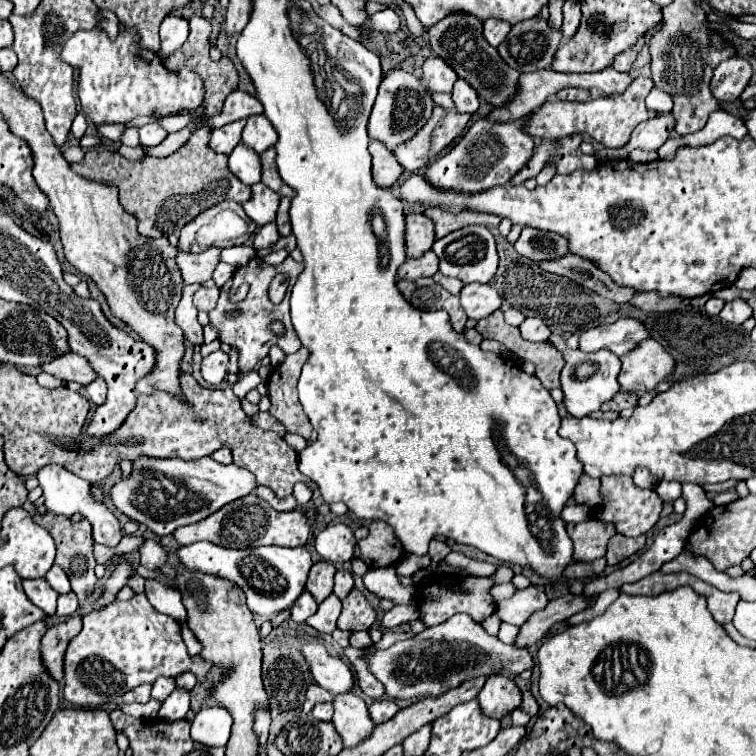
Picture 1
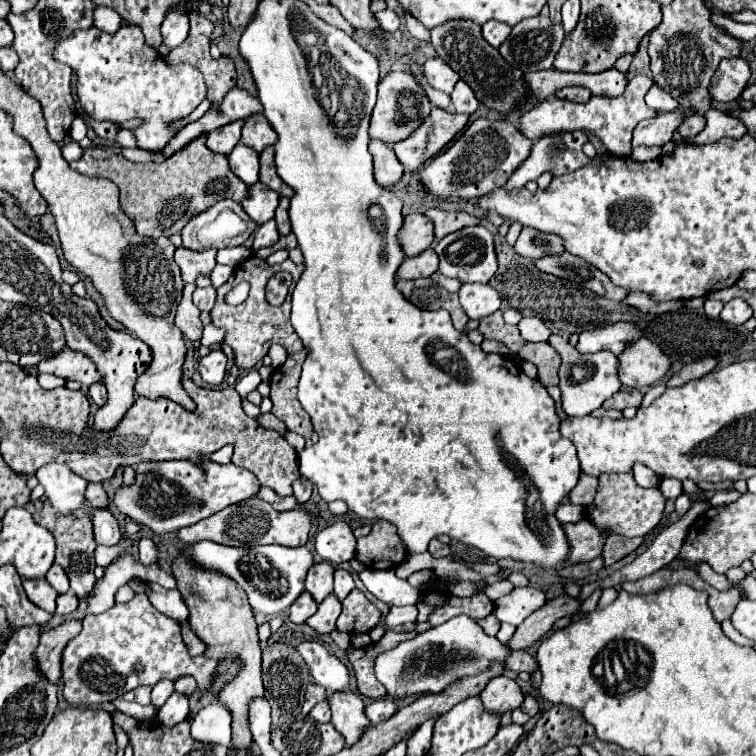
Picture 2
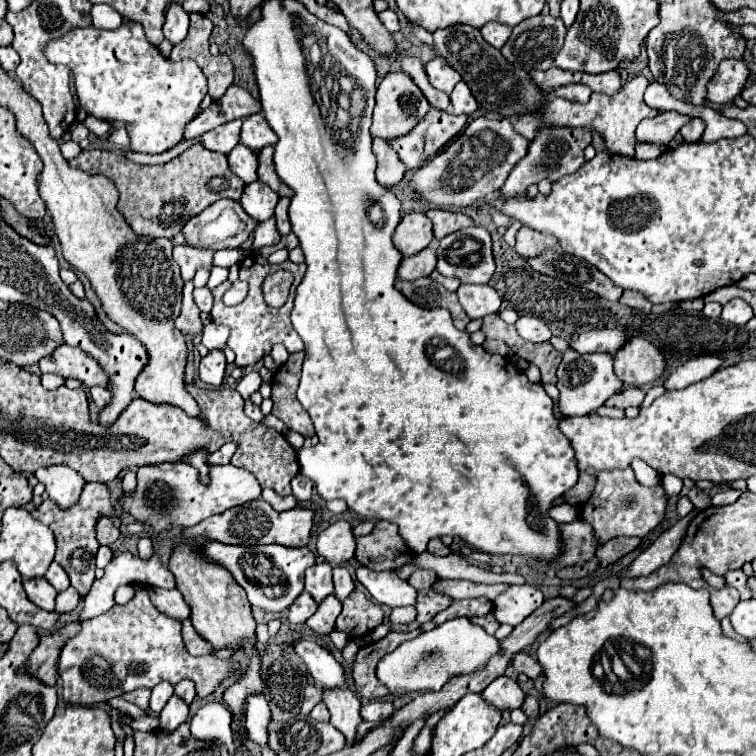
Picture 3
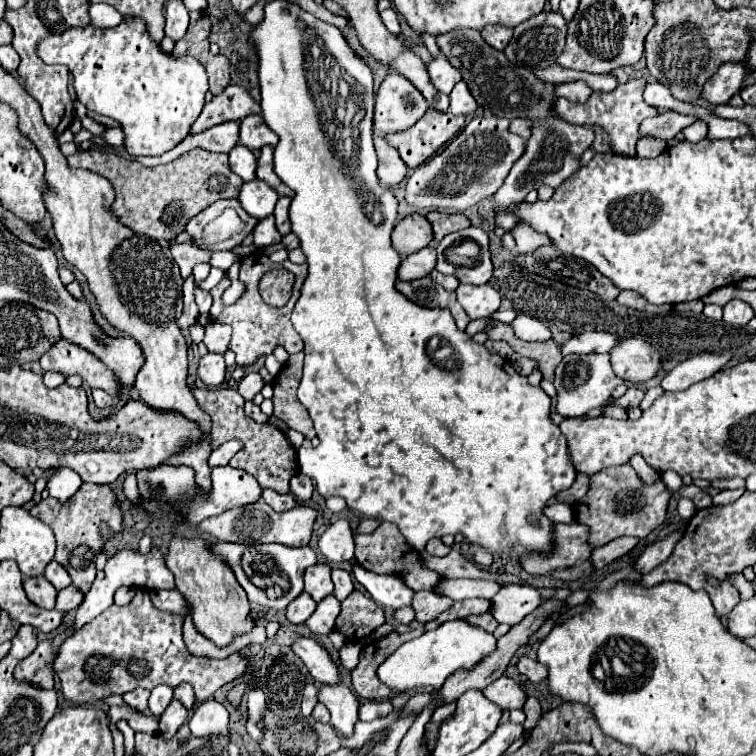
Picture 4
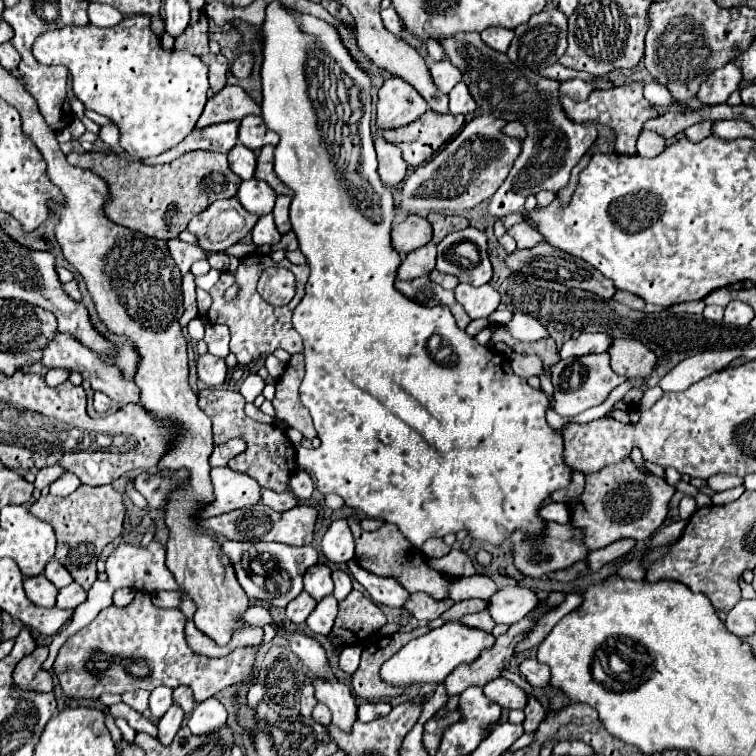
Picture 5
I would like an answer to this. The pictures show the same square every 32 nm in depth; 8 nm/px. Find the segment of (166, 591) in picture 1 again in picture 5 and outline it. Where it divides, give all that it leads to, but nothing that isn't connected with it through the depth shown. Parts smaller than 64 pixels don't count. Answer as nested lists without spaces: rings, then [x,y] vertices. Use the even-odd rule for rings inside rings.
[[[156,592],[152,594],[152,604],[160,606],[160,608],[178,608],[180,598],[176,596],[176,592]]]

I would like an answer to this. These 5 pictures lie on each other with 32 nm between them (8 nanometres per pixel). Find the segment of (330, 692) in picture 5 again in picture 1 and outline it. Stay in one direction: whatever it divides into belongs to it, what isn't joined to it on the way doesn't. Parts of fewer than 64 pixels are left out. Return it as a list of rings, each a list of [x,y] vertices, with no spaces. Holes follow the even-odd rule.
[[[344,692],[340,696],[334,696],[334,718],[332,724],[336,726],[336,732],[344,740],[344,748],[352,748],[360,744],[360,740],[368,738],[368,734],[374,728],[374,722],[368,716],[368,708],[362,698],[354,696],[352,692]]]

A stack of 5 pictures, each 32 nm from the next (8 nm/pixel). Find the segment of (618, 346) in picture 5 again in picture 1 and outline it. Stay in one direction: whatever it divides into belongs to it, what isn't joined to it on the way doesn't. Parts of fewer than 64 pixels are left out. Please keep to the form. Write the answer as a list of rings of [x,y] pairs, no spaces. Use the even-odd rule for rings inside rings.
[[[656,340],[640,342],[632,352],[624,354],[620,360],[622,360],[622,370],[618,382],[626,392],[642,392],[642,390],[652,392],[674,370],[674,358]]]

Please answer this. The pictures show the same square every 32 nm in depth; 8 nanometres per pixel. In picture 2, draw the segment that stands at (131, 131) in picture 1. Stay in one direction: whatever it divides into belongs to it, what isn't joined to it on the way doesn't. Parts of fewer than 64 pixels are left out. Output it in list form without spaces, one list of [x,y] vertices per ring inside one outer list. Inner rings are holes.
[[[120,128],[118,130],[118,134],[116,134],[116,144],[120,146],[120,148],[132,148],[132,146],[136,146],[136,140],[134,140],[134,134],[128,130],[128,128]]]

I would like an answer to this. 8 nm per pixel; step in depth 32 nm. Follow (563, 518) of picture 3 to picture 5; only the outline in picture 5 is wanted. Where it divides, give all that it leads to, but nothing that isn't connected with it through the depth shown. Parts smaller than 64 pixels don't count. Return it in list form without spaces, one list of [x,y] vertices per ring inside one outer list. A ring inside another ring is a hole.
[[[546,502],[540,508],[540,516],[548,522],[560,522],[560,524],[566,524],[570,520],[568,506],[566,504],[556,504],[556,502]]]

